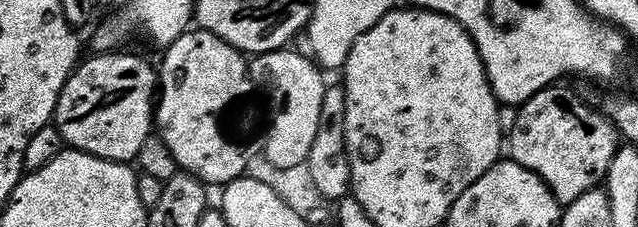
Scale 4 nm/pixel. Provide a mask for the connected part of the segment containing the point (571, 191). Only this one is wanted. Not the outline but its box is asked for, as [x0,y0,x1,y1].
[506,84,618,204]

